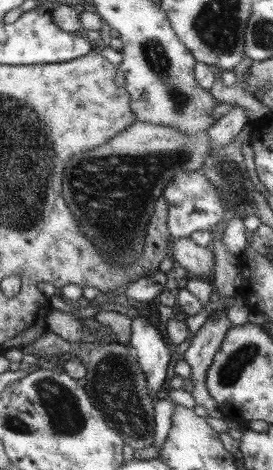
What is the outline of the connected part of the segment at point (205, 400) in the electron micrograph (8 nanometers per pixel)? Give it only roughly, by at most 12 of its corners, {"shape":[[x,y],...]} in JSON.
{"shape":[[225,308],[210,313],[182,356],[190,394],[207,415],[224,416],[205,372],[230,328]]}

